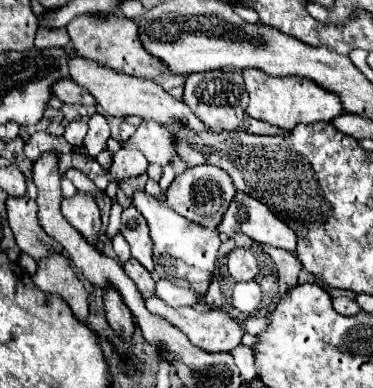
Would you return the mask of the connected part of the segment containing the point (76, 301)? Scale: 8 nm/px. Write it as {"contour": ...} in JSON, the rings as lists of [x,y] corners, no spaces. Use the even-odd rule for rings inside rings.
{"contour":[[[51,255],[43,259],[31,278],[41,291],[59,295],[71,307],[77,319],[85,319],[89,311],[87,291],[63,255]]]}

